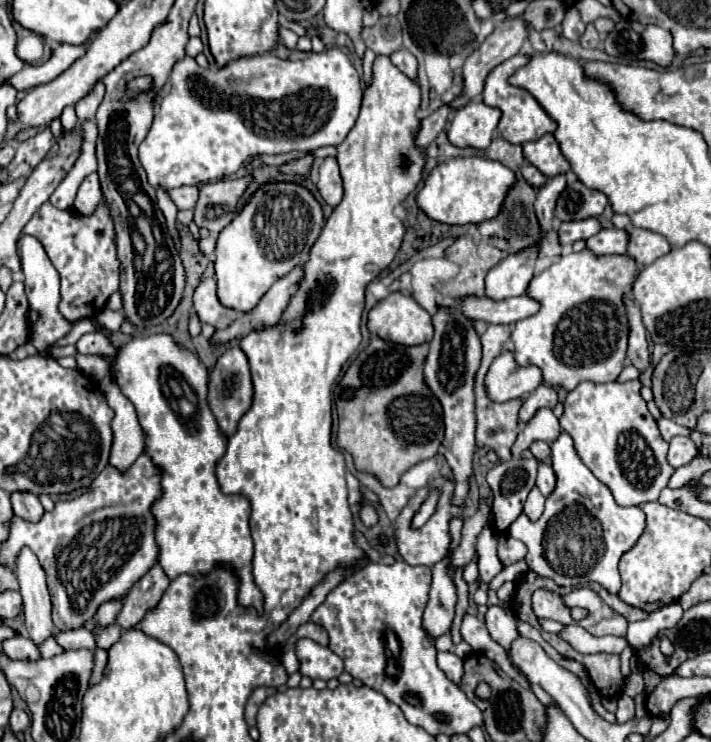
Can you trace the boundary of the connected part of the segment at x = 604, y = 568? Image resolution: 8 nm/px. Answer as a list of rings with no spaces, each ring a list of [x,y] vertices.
[[[562,433],[560,439],[552,443],[552,467],[556,471],[556,489],[546,499],[546,509],[540,519],[530,521],[526,513],[520,513],[520,517],[508,527],[508,535],[514,539],[520,539],[528,547],[526,563],[532,571],[536,571],[542,577],[554,579],[558,585],[566,587],[578,587],[578,583],[600,583],[610,593],[620,591],[620,573],[618,573],[618,561],[620,557],[630,551],[636,541],[642,537],[646,527],[646,517],[640,507],[620,507],[614,503],[614,497],[606,485],[602,485],[594,473],[582,463],[574,449],[574,441],[568,433]]]

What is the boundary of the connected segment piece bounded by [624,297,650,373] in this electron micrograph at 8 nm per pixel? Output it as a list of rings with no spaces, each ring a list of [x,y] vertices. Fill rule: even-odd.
[[[624,297],[624,303],[628,307],[628,317],[630,317],[630,339],[628,339],[628,359],[632,365],[644,373],[650,367],[650,351],[648,351],[648,341],[646,341],[646,327],[640,317],[638,305],[632,301],[632,297]]]

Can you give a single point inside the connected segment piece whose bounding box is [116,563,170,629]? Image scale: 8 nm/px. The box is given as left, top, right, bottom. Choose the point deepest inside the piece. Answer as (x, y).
(148, 590)

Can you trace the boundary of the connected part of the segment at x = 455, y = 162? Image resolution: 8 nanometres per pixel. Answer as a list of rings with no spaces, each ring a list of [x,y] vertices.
[[[458,157],[440,163],[428,177],[422,191],[416,195],[418,207],[434,221],[448,225],[468,225],[494,219],[508,195],[516,185],[516,175],[512,169],[498,161],[484,157]]]

